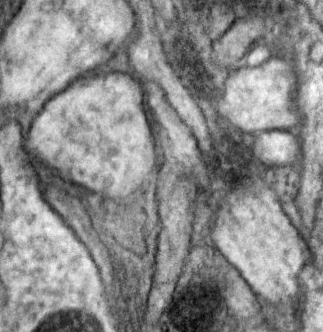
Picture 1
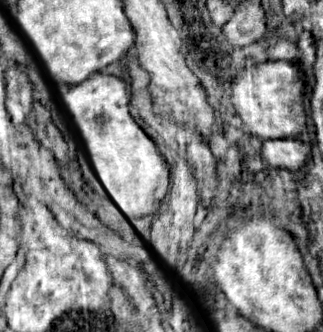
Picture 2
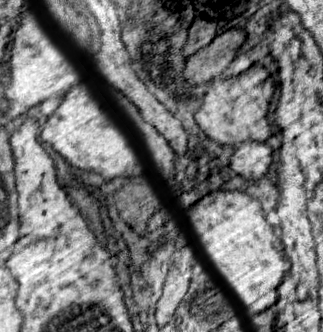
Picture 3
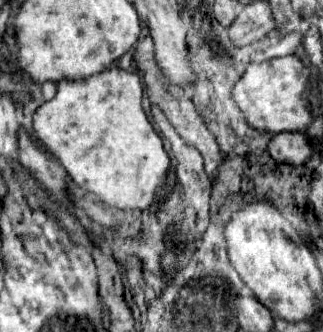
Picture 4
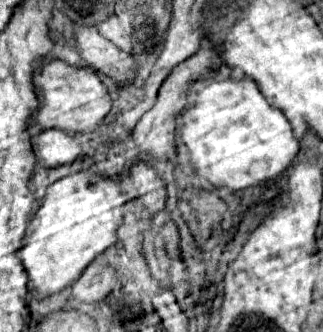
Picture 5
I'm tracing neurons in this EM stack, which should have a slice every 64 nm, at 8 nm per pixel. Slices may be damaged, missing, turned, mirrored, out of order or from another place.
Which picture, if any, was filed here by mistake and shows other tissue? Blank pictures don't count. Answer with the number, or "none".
none

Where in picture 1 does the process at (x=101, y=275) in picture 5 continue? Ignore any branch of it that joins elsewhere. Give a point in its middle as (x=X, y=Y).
(x=243, y=303)

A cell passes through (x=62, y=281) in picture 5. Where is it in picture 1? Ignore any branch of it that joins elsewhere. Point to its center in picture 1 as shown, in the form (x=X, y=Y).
(x=266, y=248)

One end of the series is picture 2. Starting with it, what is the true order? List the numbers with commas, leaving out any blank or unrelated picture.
2, 4, 1, 3, 5

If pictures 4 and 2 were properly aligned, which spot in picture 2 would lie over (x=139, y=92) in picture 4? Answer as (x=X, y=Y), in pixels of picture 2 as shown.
(x=126, y=99)

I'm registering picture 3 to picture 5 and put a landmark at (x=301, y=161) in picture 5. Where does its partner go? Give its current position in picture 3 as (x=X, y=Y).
(x=39, y=150)

